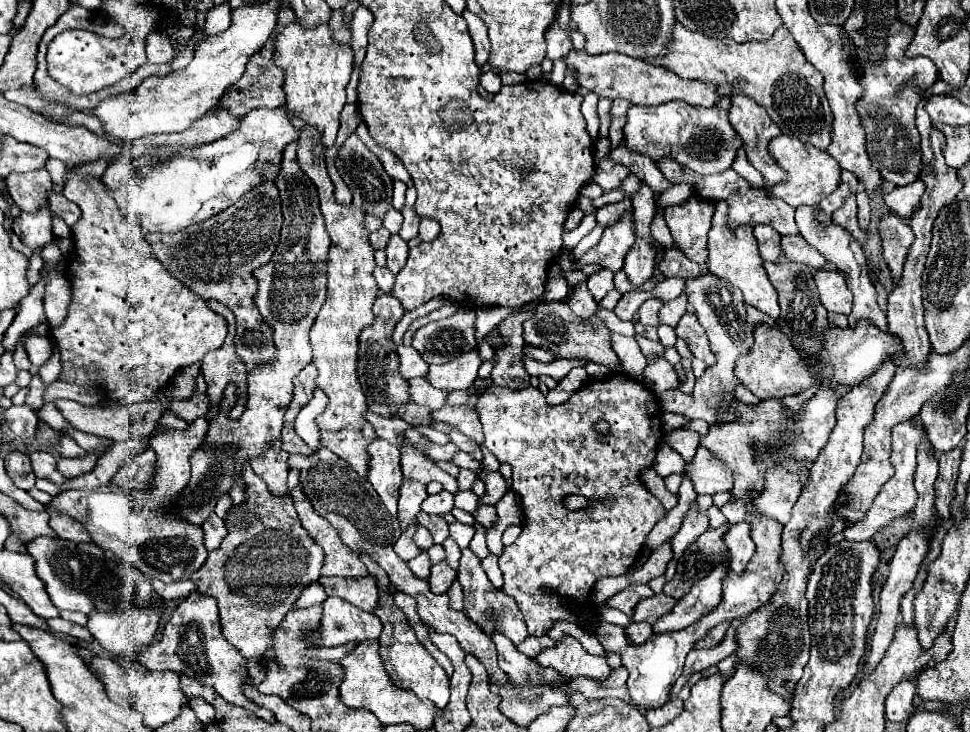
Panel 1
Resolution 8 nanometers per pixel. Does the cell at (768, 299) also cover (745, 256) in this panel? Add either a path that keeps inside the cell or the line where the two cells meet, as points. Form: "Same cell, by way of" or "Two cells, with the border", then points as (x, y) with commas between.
Same cell, by way of (762, 295)

